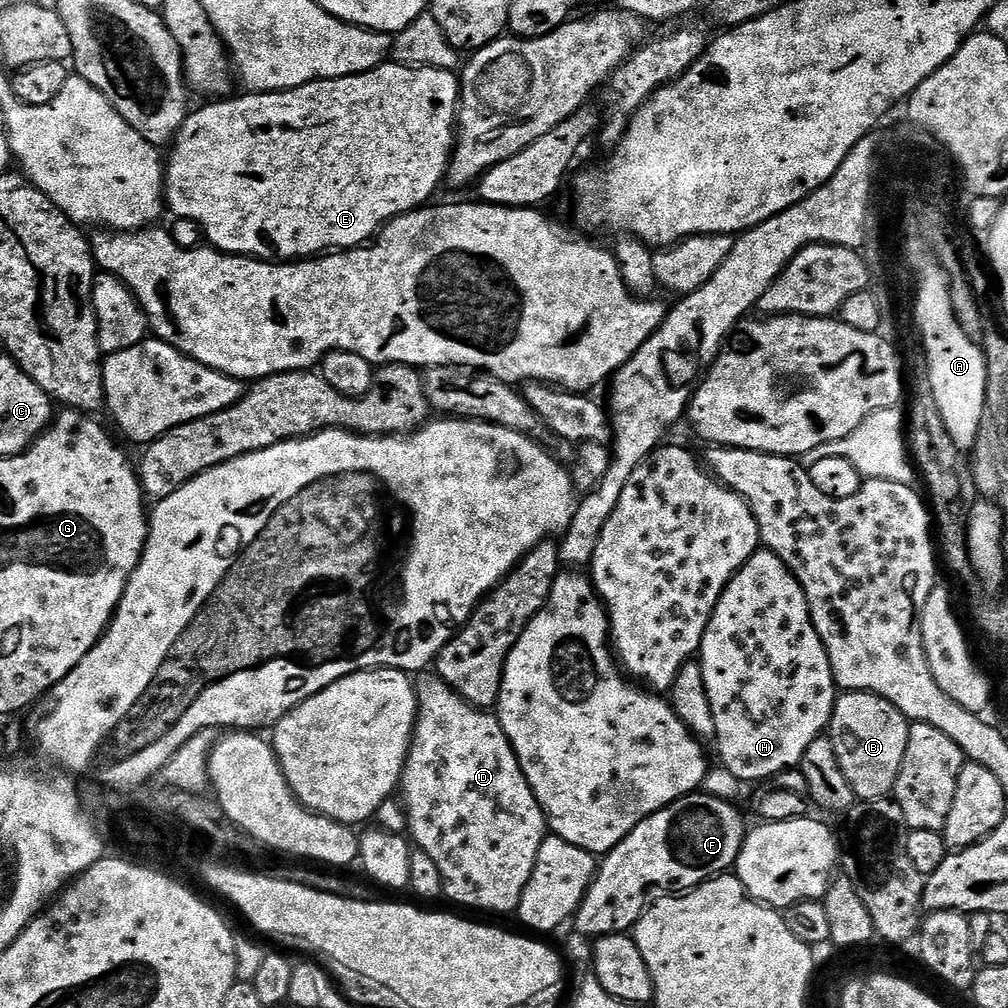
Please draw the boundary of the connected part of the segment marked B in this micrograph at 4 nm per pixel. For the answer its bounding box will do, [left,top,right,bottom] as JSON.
[830,692,910,801]

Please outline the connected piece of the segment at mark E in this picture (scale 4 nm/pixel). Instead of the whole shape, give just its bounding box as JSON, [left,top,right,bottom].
[164,62,461,262]

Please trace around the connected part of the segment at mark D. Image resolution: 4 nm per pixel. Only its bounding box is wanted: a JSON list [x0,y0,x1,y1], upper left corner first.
[398,674,550,913]

